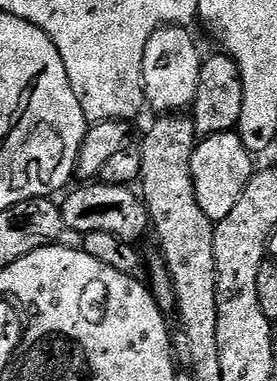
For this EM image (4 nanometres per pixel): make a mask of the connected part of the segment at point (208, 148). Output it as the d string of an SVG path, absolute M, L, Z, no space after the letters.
M236 131L209 135L197 142L192 158L192 184L198 197L198 205L202 205L202 213L206 213L206 217L219 221L229 215L230 209L234 209L238 197L242 197L242 189L246 189L253 177L252 159L253 152L248 151L246 145L242 145Z

